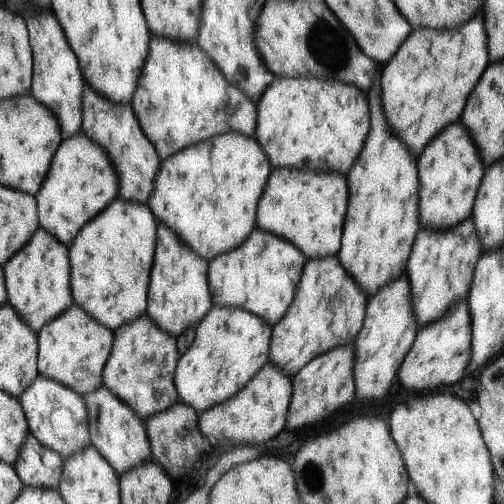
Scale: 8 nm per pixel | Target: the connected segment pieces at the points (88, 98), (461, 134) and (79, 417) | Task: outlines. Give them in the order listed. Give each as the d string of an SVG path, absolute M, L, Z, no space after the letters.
M86 82L82 90L82 130L86 130L84 134L90 136L92 142L106 146L106 152L120 172L120 196L146 202L148 194L152 192L154 174L160 170L158 164L161 158L158 158L154 145L146 138L131 104L114 104Z
M462 122L448 124L420 154L420 226L432 230L456 226L472 216L472 209L485 174L480 150Z
M39 375L32 382L32 386L28 386L27 392L18 399L26 411L30 434L39 439L42 446L55 450L56 454L60 454L65 459L92 445L86 402L83 395L74 392L72 388L60 382L54 382L52 378Z

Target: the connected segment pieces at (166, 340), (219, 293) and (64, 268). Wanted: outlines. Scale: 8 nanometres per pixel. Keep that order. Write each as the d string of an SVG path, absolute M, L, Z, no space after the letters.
M148 313L113 330L114 342L106 366L102 370L103 385L116 398L126 402L142 420L168 410L179 396L174 384L175 370L181 357L176 348L177 338L160 330Z
M254 228L252 234L240 244L240 248L212 258L208 264L208 284L212 292L212 302L218 306L240 306L258 314L268 326L276 326L292 304L296 284L300 284L300 274L307 258L292 242Z
M39 227L31 241L3 266L7 285L7 298L24 317L24 322L38 332L58 318L75 303L70 288L69 252L65 244L58 242L47 230Z

